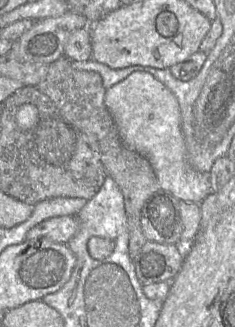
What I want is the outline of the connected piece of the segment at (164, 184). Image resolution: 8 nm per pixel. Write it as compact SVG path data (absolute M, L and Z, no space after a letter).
M134 72L106 90L105 105L123 145L150 162L160 189L179 201L200 205L211 192L210 175L195 170L187 161L181 113L174 94L151 74Z

